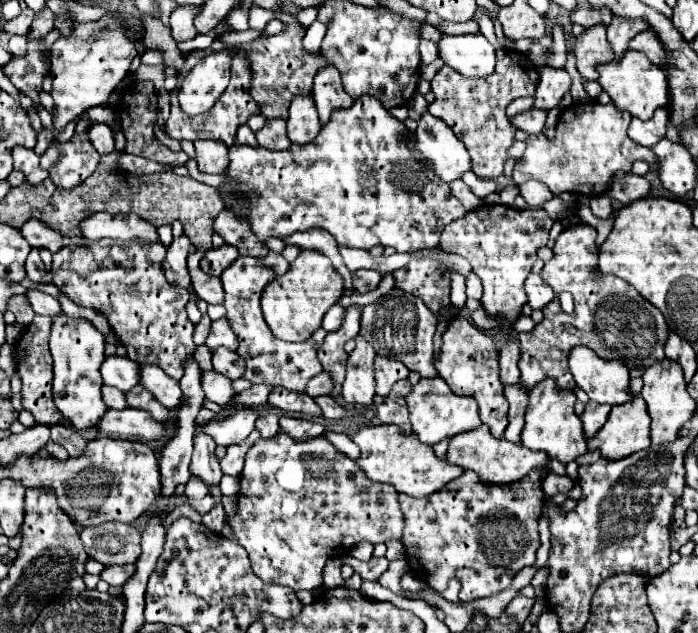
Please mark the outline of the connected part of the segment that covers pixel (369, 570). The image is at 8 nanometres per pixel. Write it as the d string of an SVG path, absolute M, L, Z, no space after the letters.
M345 556L345 562L351 564L353 570L363 578L363 580L379 580L379 576L389 568L387 558L371 558L367 562L357 560L353 556Z

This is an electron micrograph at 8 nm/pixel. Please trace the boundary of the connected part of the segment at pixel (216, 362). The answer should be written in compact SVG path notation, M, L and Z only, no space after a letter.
M227 348L213 350L213 368L215 368L215 372L227 376L229 380L237 380L245 372L243 358L237 352L231 352Z

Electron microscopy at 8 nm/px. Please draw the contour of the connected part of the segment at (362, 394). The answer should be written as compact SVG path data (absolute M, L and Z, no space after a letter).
M361 334L355 336L355 342L357 346L347 360L347 378L343 382L343 398L345 402L369 406L373 404L373 396L375 396L373 358L377 352Z

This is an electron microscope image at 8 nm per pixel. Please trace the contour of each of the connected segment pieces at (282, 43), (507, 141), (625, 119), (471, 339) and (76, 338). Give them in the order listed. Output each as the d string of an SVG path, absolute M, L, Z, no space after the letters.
M285 24L283 32L275 36L261 36L249 44L239 46L249 60L251 70L251 96L259 104L261 114L267 120L273 118L285 118L289 116L289 106L295 96L309 96L313 92L313 78L317 72L329 62L323 58L321 52L311 54L303 48L301 40L305 36L305 30L301 24Z
M501 48L497 52L497 68L486 78L465 78L459 72L451 72L451 68L441 68L433 82L431 90L435 92L435 102L429 104L429 114L443 120L453 134L465 144L473 172L479 178L499 178L503 174L503 164L507 160L507 148L513 144L515 128L505 114L505 108L517 96L529 96L535 92L539 72L535 64L525 56L509 48Z
M591 102L591 104L585 104L585 106L583 104L573 104L565 112L565 116L561 116L553 140L549 140L547 136L541 136L541 134L527 138L525 154L513 168L513 176L511 176L513 184L521 186L521 184L525 184L529 180L537 180L537 182L543 182L555 196L561 194L561 192L571 192L571 194L581 194L581 196L599 196L599 194L607 192L607 188L611 186L613 174L617 170L629 172L633 162L637 162L637 160L643 160L649 166L655 166L653 150L635 144L627 136L629 122L631 122L631 114L625 112L625 110L617 110L613 102L609 102L609 104Z
M459 316L451 320L447 332L443 334L443 348L441 356L435 360L435 368L455 394L471 396L477 400L481 422L489 426L495 438L501 438L507 428L507 400L503 396L503 384L499 380L499 352L495 342L479 328L475 328L469 320Z
M67 314L53 318L51 326L51 356L55 366L55 378L53 378L53 398L57 408L61 410L63 418L71 422L73 428L85 430L99 424L103 414L109 410L109 406L103 402L101 396L101 364L105 360L105 338L101 332L97 332L91 322L87 320L73 320Z

